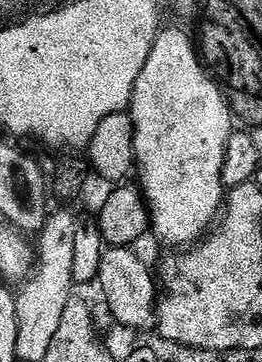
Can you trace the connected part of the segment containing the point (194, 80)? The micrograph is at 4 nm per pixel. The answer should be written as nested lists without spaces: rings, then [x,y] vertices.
[[[163,28],[162,32],[154,40],[152,51],[148,55],[148,63],[144,63],[144,71],[140,71],[140,79],[134,84],[134,94],[130,97],[129,115],[134,124],[134,146],[136,147],[137,176],[142,176],[140,188],[142,196],[146,198],[146,206],[150,208],[150,223],[153,236],[158,236],[166,245],[178,245],[174,247],[190,247],[202,240],[211,232],[212,226],[219,220],[224,209],[224,186],[222,184],[222,172],[224,171],[224,151],[228,147],[228,139],[232,132],[230,126],[231,102],[222,93],[219,82],[208,72],[207,66],[200,60],[199,50],[190,42],[190,37],[182,29]]]

